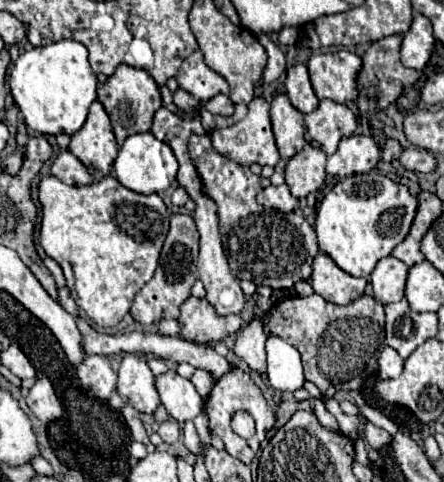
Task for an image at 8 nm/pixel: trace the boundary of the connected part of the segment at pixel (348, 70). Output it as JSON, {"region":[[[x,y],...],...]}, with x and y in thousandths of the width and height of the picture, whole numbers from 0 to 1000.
{"region":[[[782,104],[700,116],[691,141],[714,203],[741,203],[755,212],[804,207],[809,191],[800,166],[813,149],[813,133],[813,116]]]}

